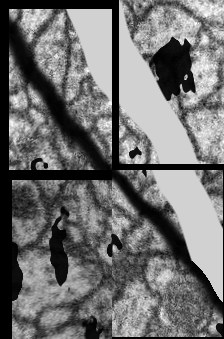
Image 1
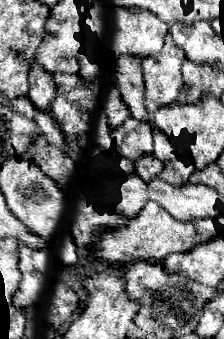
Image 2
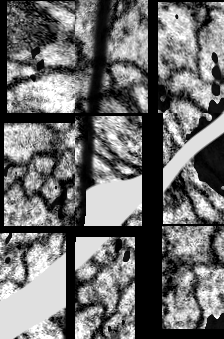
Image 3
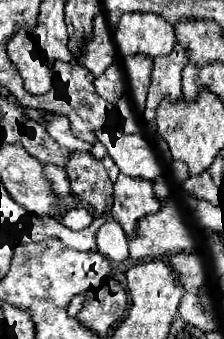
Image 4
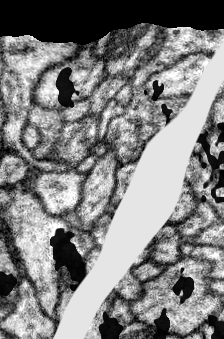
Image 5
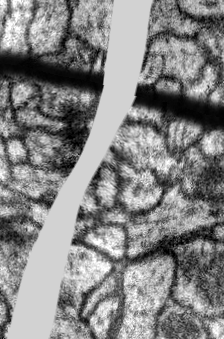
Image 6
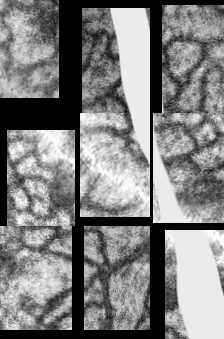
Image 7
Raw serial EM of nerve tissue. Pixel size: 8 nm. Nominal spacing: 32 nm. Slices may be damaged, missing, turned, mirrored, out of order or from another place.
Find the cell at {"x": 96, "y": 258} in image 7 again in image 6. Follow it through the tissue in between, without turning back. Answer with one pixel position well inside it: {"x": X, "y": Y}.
{"x": 109, "y": 239}

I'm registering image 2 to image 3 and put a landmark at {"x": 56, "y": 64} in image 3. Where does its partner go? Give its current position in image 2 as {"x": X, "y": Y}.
{"x": 156, "y": 265}

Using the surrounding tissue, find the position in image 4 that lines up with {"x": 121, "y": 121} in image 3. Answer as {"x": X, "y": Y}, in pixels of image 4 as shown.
{"x": 95, "y": 200}

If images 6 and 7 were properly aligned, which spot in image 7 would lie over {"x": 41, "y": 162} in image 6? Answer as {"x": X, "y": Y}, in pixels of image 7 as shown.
{"x": 42, "y": 213}

